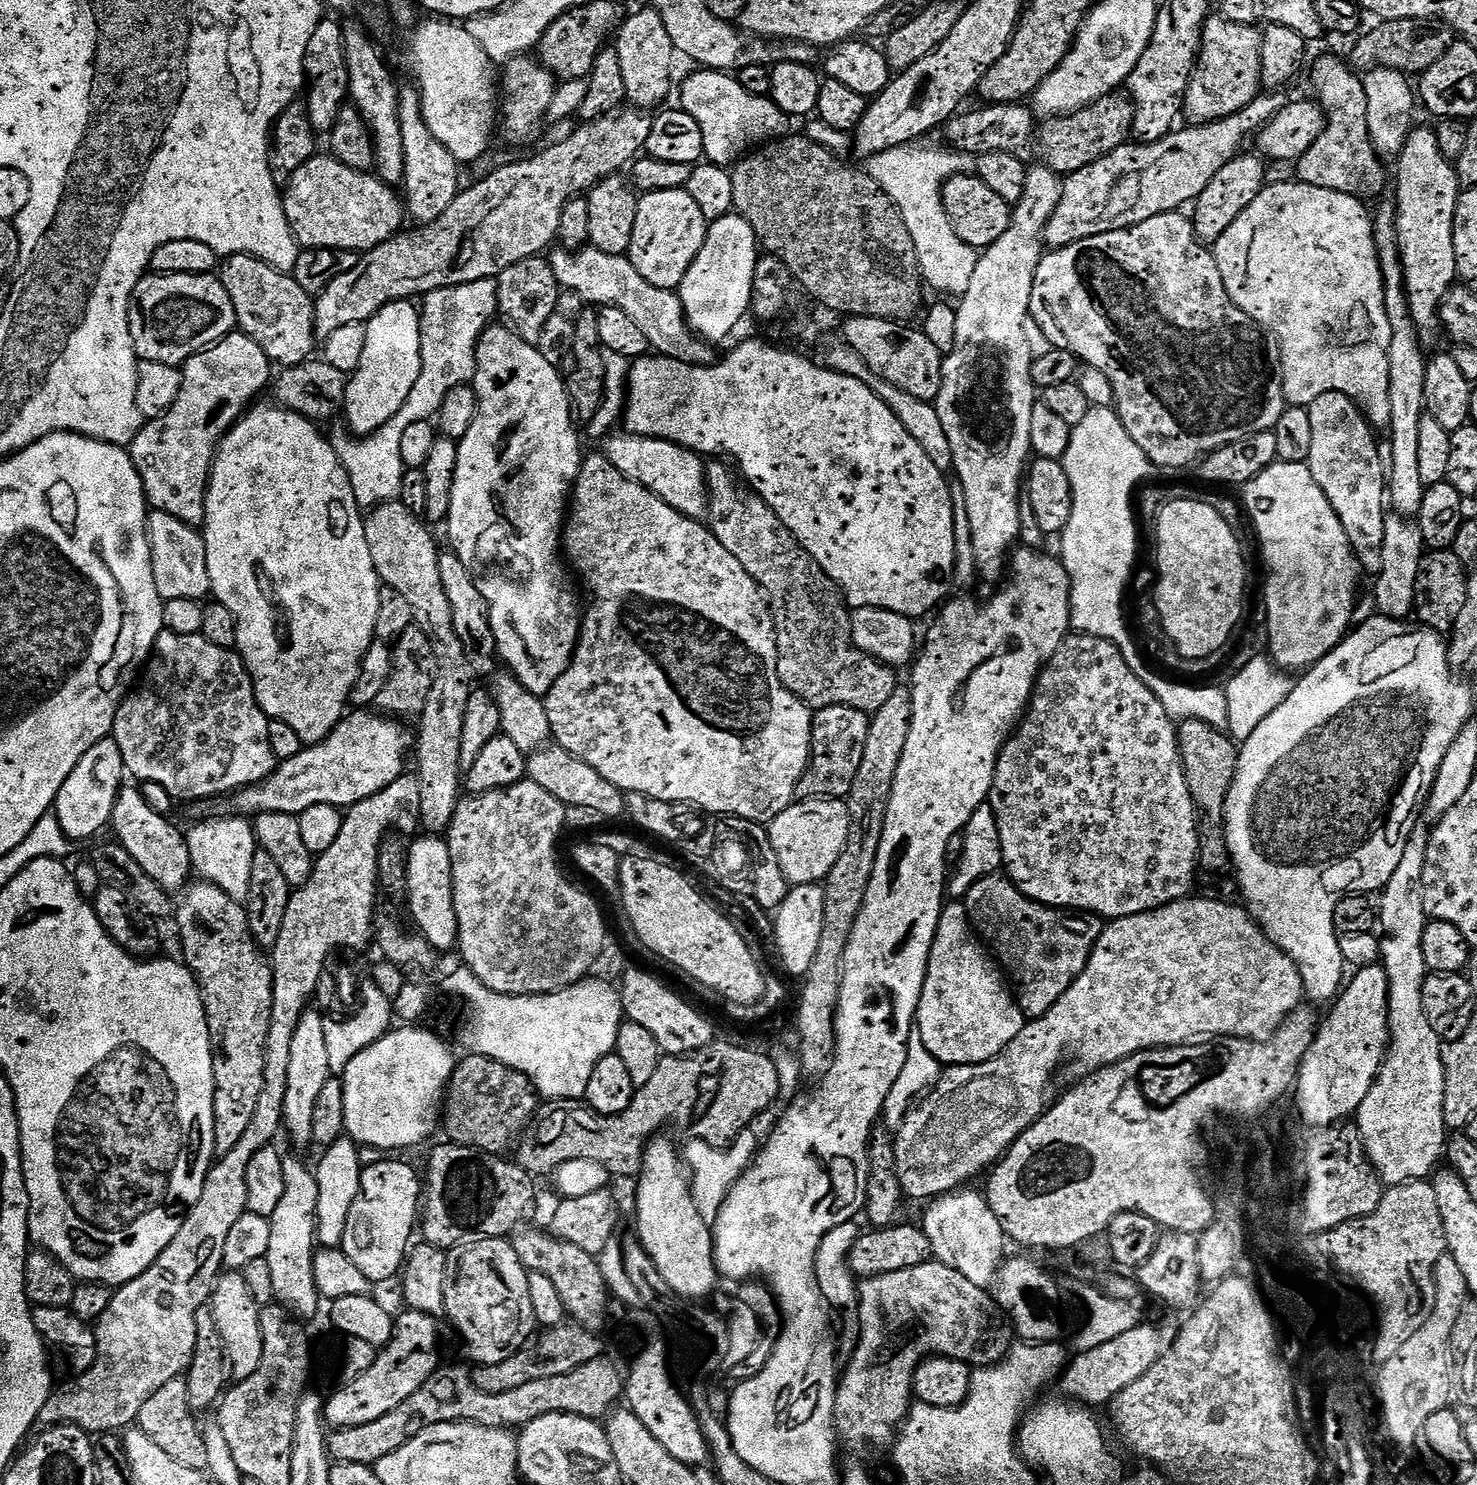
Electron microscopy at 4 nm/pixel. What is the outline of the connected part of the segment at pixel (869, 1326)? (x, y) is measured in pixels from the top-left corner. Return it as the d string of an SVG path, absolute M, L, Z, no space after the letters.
M929 1262L922 1266L914 1266L910 1270L894 1270L890 1274L882 1274L881 1276L869 1276L861 1279L858 1284L860 1298L860 1338L853 1354L842 1368L842 1375L838 1380L836 1389L836 1405L833 1408L834 1423L836 1426L837 1437L841 1441L844 1440L852 1448L884 1448L895 1441L898 1435L898 1429L908 1417L908 1410L914 1403L912 1394L912 1379L916 1373L916 1367L933 1356L945 1356L951 1360L963 1360L972 1362L975 1356L980 1356L988 1348L988 1343L992 1340L992 1316L988 1311L994 1308L994 1300L991 1295L988 1296L983 1287L974 1282L970 1282L970 1278L962 1278L962 1274L958 1274L958 1270L954 1270L950 1266L939 1262Z

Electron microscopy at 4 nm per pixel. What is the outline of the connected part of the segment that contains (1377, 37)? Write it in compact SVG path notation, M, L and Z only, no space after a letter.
M1385 20L1377 25L1368 33L1365 31L1352 48L1350 64L1357 73L1367 74L1375 68L1393 68L1405 74L1423 74L1446 54L1446 50L1450 50L1454 42L1453 29L1443 20L1433 20L1431 23L1427 20Z

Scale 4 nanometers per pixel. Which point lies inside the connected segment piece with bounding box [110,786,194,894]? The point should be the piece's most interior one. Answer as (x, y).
(150, 838)

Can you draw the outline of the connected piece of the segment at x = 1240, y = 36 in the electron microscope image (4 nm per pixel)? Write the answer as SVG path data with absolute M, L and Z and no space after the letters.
M1219 14L1209 15L1204 23L1204 31L1200 33L1200 52L1196 56L1196 69L1192 71L1192 81L1184 96L1183 115L1188 116L1187 123L1192 126L1213 124L1215 120L1224 120L1228 116L1238 114L1256 96L1261 95L1262 85L1262 42L1263 31L1257 26L1238 26L1238 22L1230 22Z

